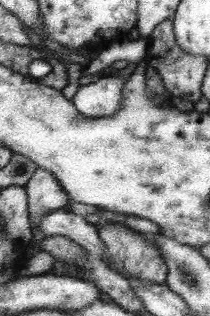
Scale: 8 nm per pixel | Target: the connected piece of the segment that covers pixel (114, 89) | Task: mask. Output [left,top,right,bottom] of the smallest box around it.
[70,75,123,118]

